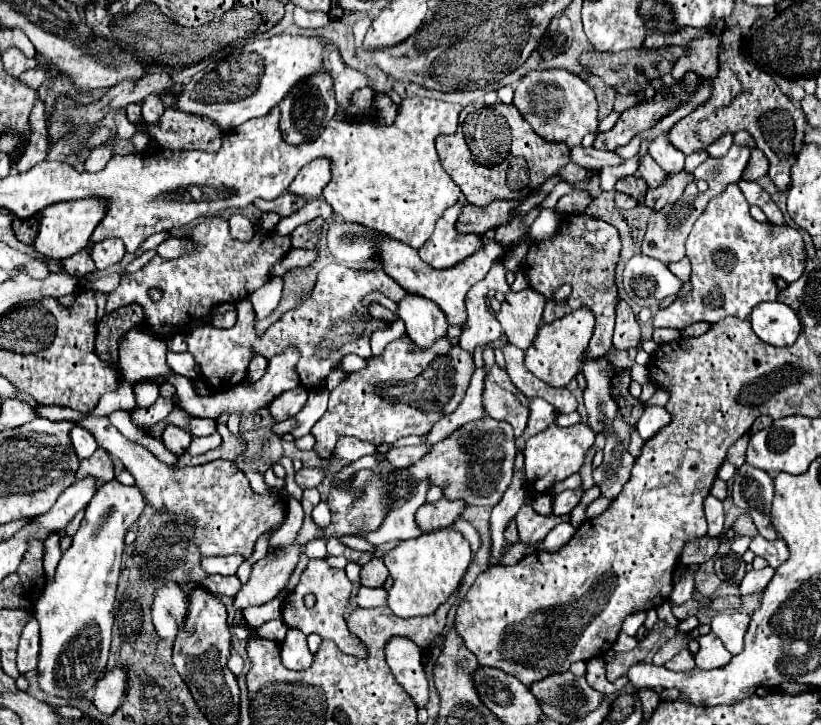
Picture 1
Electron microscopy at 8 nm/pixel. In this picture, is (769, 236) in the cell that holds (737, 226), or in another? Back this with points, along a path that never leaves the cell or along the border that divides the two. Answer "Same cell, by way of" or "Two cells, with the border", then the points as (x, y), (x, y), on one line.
Same cell, by way of (749, 228)

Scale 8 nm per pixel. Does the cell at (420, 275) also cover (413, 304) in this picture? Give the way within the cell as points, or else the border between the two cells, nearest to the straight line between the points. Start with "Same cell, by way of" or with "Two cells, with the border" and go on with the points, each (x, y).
Two cells, with the border (405, 293), (419, 293), (419, 295), (436, 301), (436, 304), (439, 304), (444, 314), (446, 314), (449, 325)

